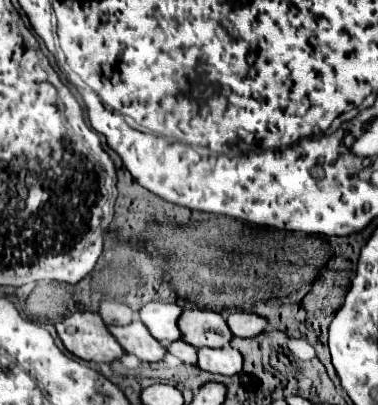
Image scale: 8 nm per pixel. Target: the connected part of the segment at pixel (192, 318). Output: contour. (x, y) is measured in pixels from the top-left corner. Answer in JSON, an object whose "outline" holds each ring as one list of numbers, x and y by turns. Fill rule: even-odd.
{"outline":[[185,309,177,319,177,327,181,331,181,341,193,345,195,349,225,347,233,337,227,329,223,315,209,309]]}

